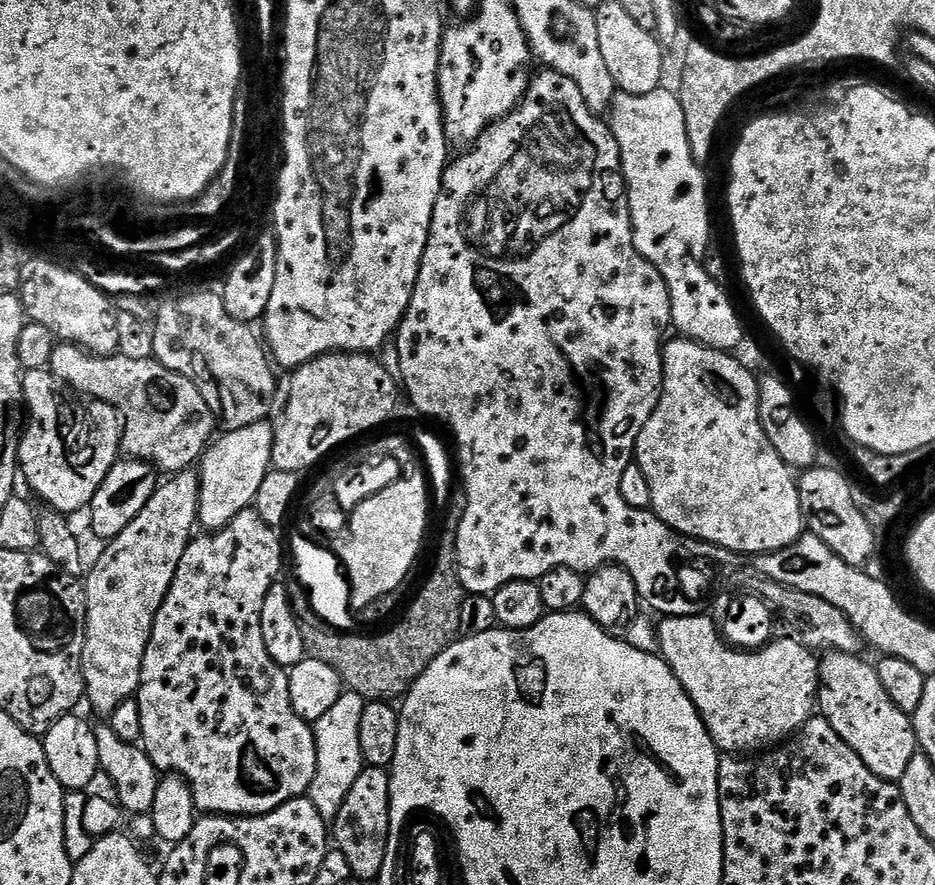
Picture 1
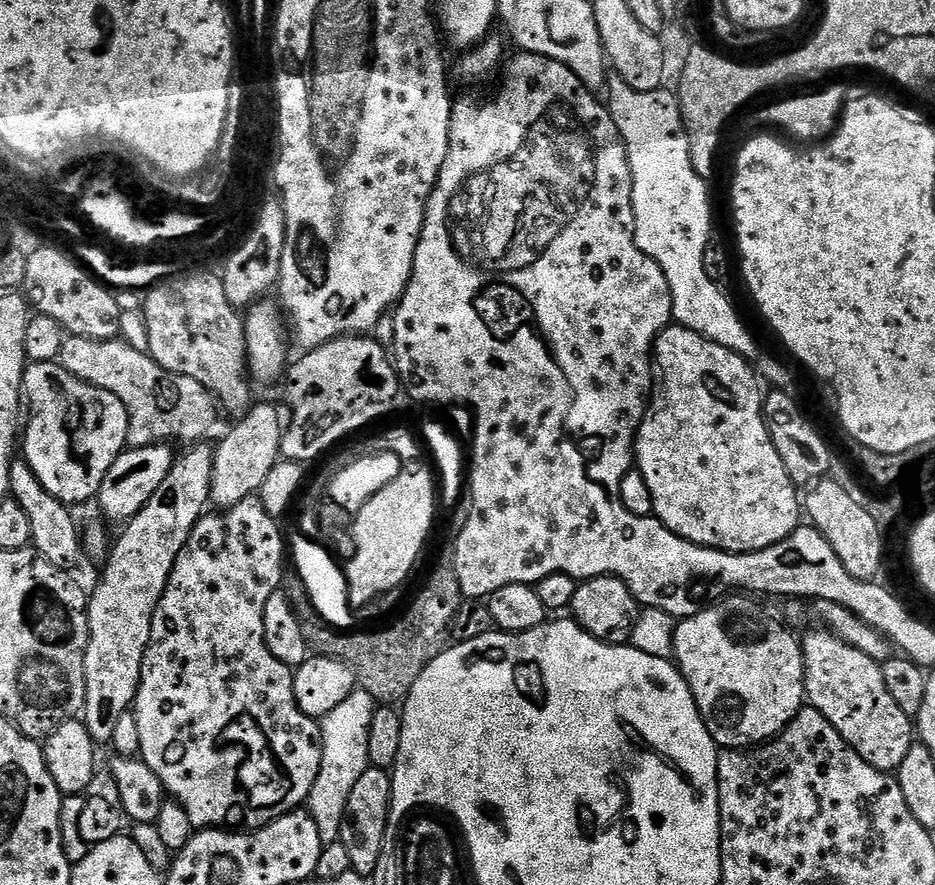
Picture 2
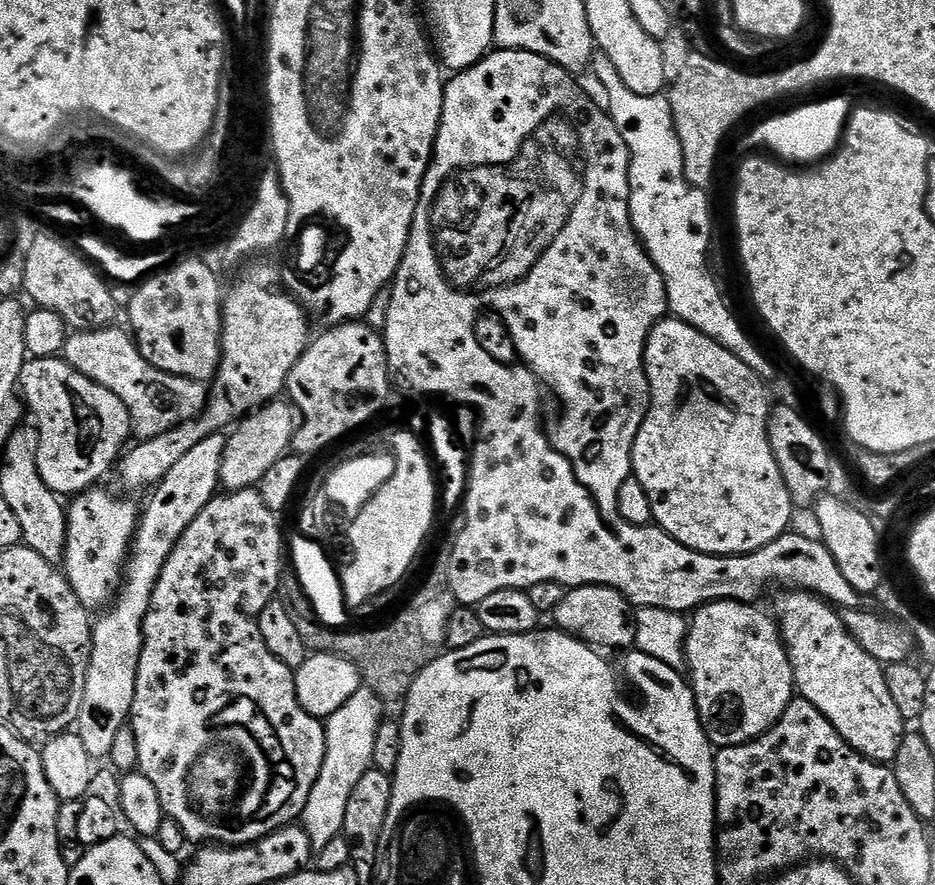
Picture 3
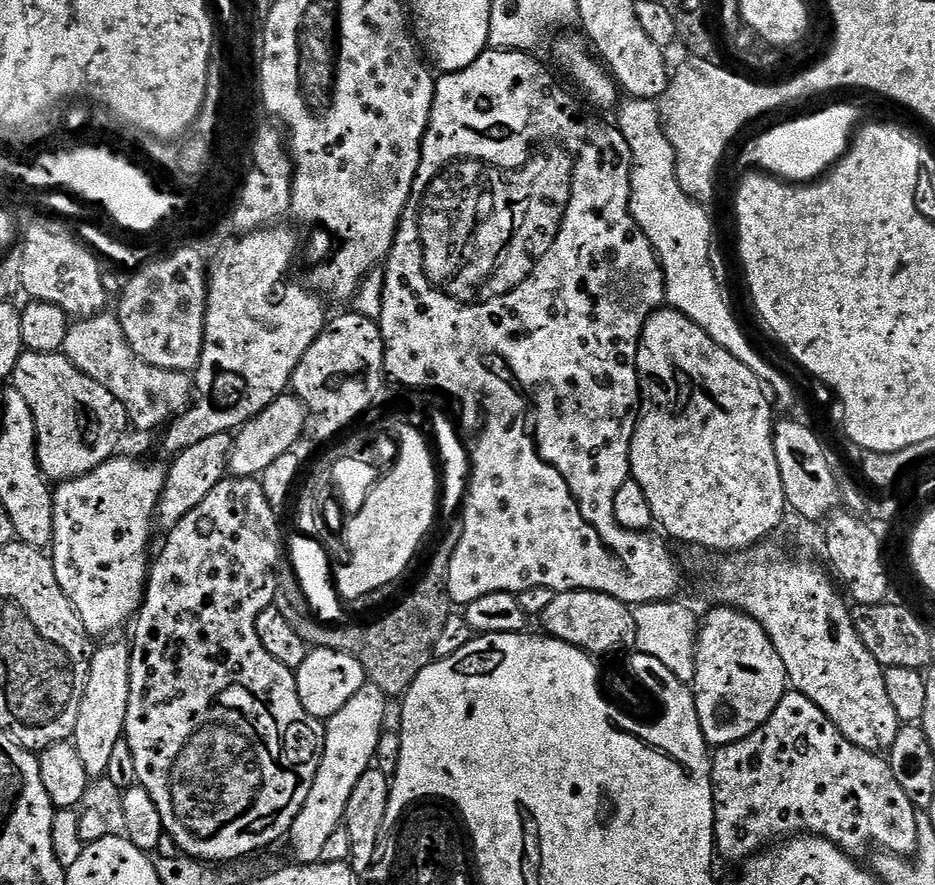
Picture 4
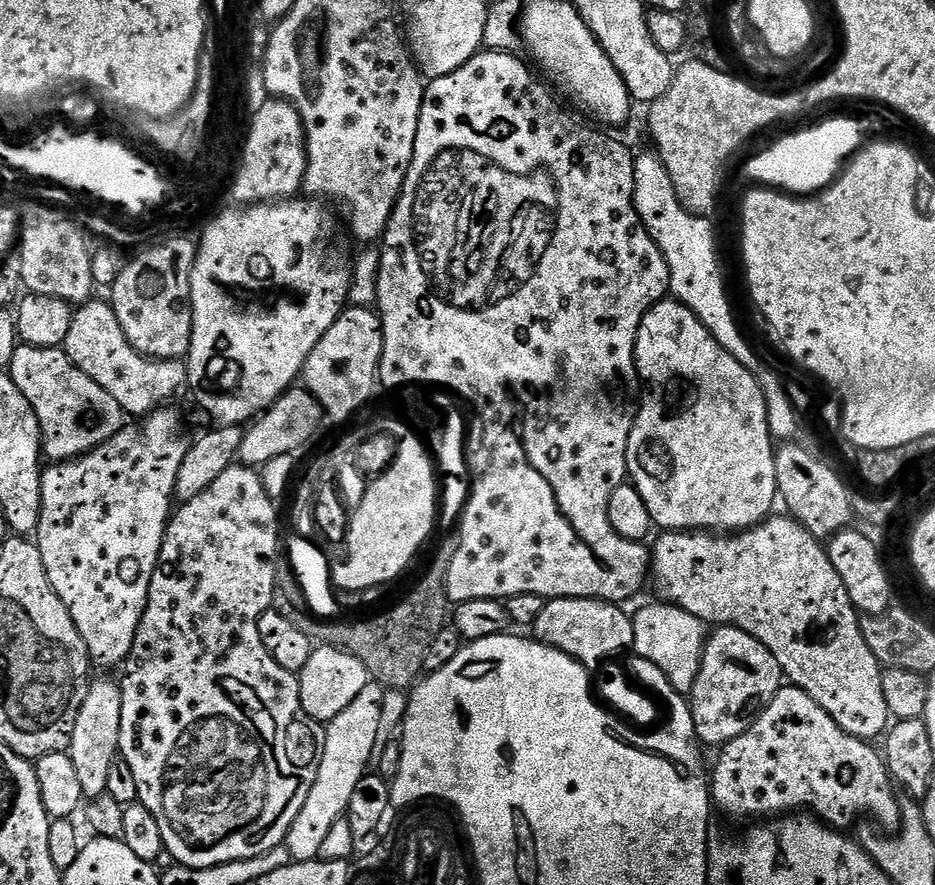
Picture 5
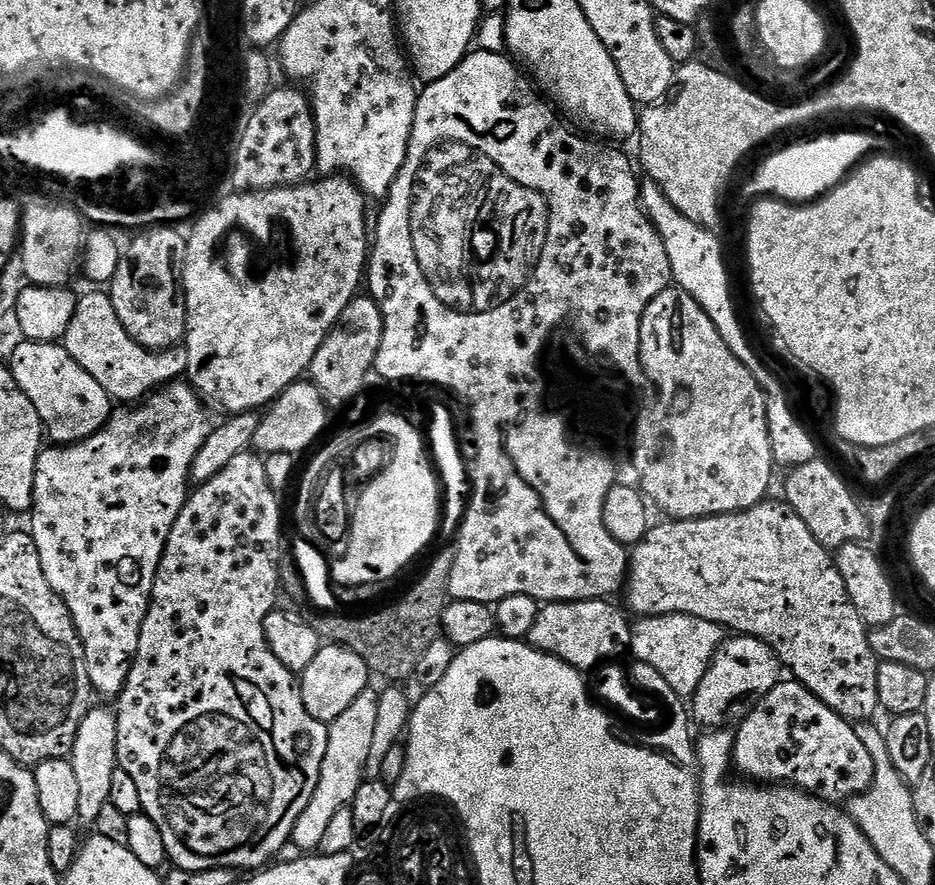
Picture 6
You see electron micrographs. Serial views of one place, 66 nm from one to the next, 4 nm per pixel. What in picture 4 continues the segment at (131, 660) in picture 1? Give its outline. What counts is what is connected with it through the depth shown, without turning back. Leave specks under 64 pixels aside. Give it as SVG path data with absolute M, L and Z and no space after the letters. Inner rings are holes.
M219 432L214 434L214 438L202 438L198 446L190 446L190 450L180 453L171 461L164 478L164 489L160 495L160 507L158 509L158 524L164 527L164 530L171 530L218 486L220 480L225 479L228 472L228 456L232 453L234 443L233 433ZM104 642L92 653L92 665L86 682L86 694L82 694L82 710L78 710L78 726L74 743L82 766L86 766L89 778L107 777L110 757L114 745L124 739L126 710L130 702L130 658L129 645Z

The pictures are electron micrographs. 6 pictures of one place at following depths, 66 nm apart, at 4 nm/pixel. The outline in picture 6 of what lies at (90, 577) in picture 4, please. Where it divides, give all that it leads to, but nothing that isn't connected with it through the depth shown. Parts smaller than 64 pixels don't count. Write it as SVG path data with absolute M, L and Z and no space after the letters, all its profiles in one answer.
M173 382L171 384L165 384L163 388L152 393L143 402L137 403L135 406L124 406L121 410L113 411L111 418L107 420L102 426L102 430L98 430L90 438L80 440L77 444L66 444L63 446L48 446L43 449L40 456L37 458L37 468L34 474L34 490L33 490L33 504L30 509L30 517L32 516L32 525L30 525L30 531L34 538L34 546L38 546L38 558L42 558L42 574L46 574L46 582L50 582L50 586L57 592L62 598L64 605L70 610L72 615L72 621L76 627L76 633L78 638L82 642L84 647L84 657L86 658L86 674L90 674L90 682L94 689L95 695L100 696L112 696L112 698L119 697L120 691L126 686L128 681L128 675L132 669L132 659L138 654L138 638L142 634L142 622L146 618L148 613L148 603L152 600L152 587L154 586L154 578L158 574L158 566L160 565L160 559L164 553L164 547L168 541L168 535L170 530L174 526L174 522L178 518L178 514L182 510L182 506L188 501L190 495L190 477L192 474L192 463L197 454L202 450L202 446L206 446L206 438L210 438L214 427L214 421L208 411L210 411L209 405L205 403L202 397L196 393L196 389L187 382Z

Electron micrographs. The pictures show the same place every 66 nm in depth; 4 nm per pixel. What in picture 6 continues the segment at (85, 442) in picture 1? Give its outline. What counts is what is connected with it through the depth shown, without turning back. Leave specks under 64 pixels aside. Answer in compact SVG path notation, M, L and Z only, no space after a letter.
M24 340L10 359L12 374L18 382L18 386L25 392L34 404L44 424L47 439L53 445L63 446L77 444L93 436L114 411L112 397L70 358L70 354L59 343L43 344L33 340Z

